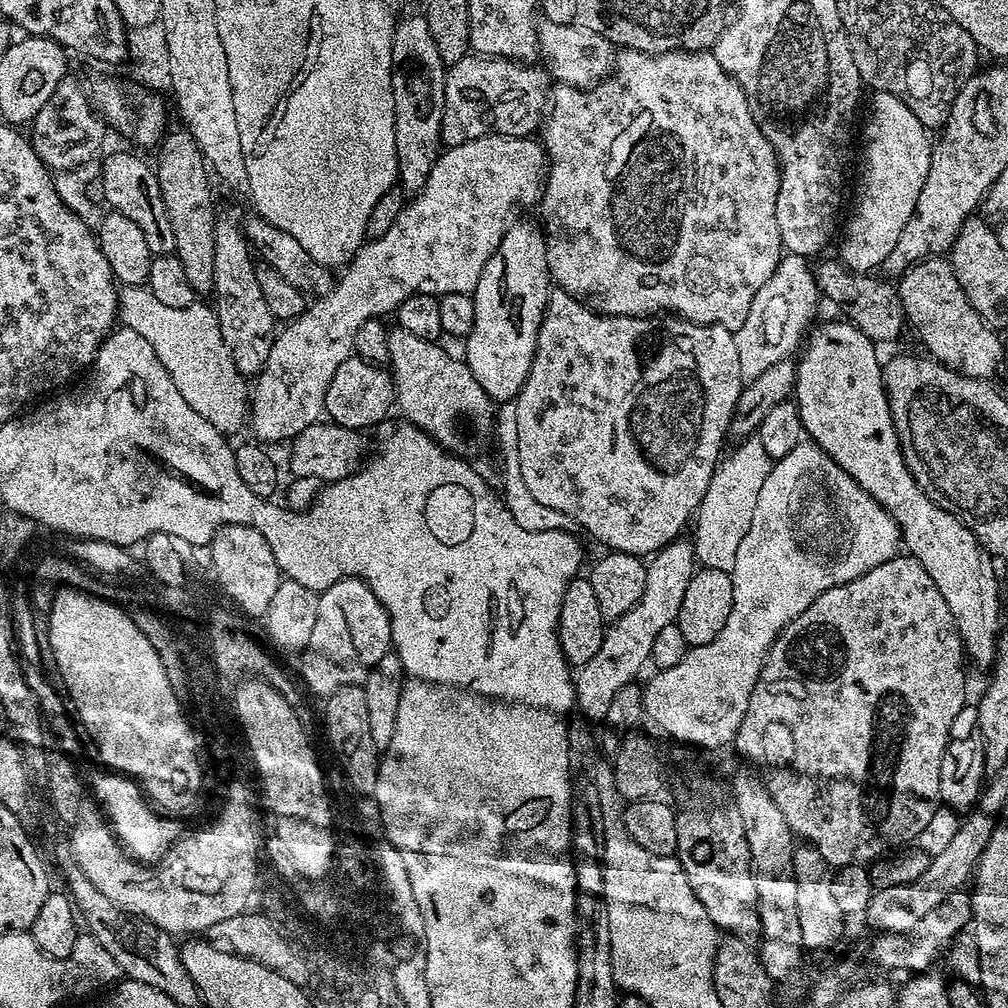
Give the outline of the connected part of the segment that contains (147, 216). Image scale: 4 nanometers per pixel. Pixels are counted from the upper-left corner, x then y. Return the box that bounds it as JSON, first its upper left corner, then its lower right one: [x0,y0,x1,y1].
[100,151,175,256]

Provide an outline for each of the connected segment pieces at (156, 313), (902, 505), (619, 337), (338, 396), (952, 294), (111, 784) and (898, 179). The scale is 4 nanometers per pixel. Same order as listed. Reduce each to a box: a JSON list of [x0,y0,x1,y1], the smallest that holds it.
[[118,290,250,430],[794,320,1002,669],[515,290,746,558],[324,354,396,430],[898,258,1004,380],[86,770,182,863],[838,91,933,273]]

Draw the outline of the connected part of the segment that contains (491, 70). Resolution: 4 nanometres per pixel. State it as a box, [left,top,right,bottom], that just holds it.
[441,54,550,148]

